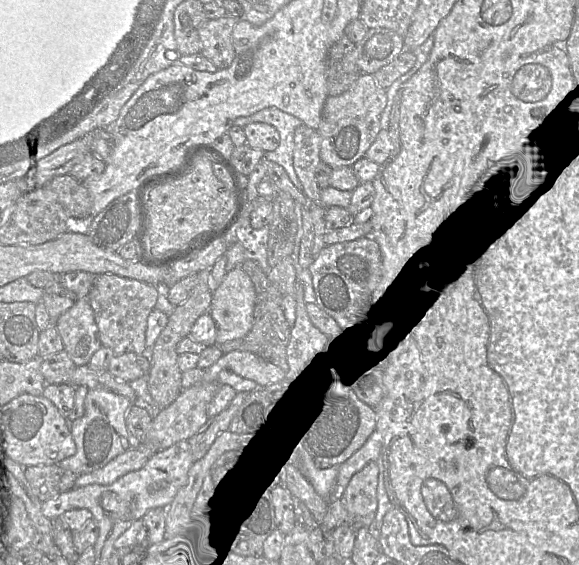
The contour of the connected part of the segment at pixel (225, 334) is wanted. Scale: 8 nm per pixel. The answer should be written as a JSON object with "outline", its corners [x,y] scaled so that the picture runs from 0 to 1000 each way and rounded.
{"outline":[[[416,473],[390,483],[382,501],[370,508],[361,556],[375,581],[373,609],[421,596],[435,582],[442,517],[439,503]]]}

